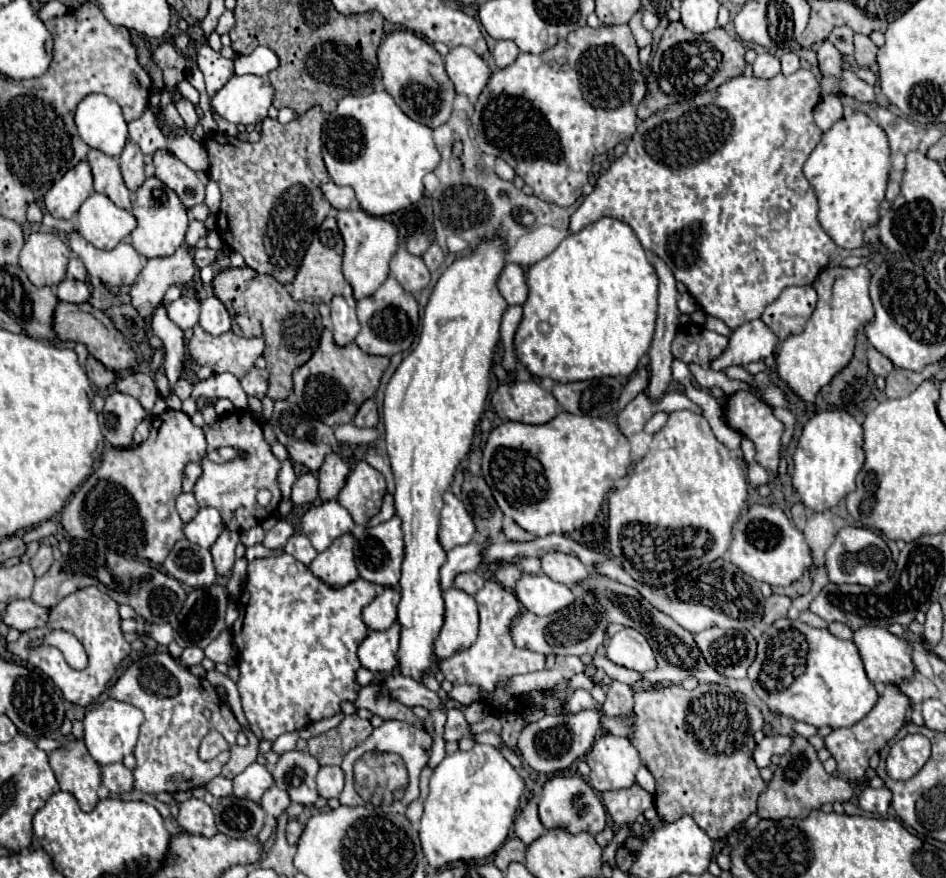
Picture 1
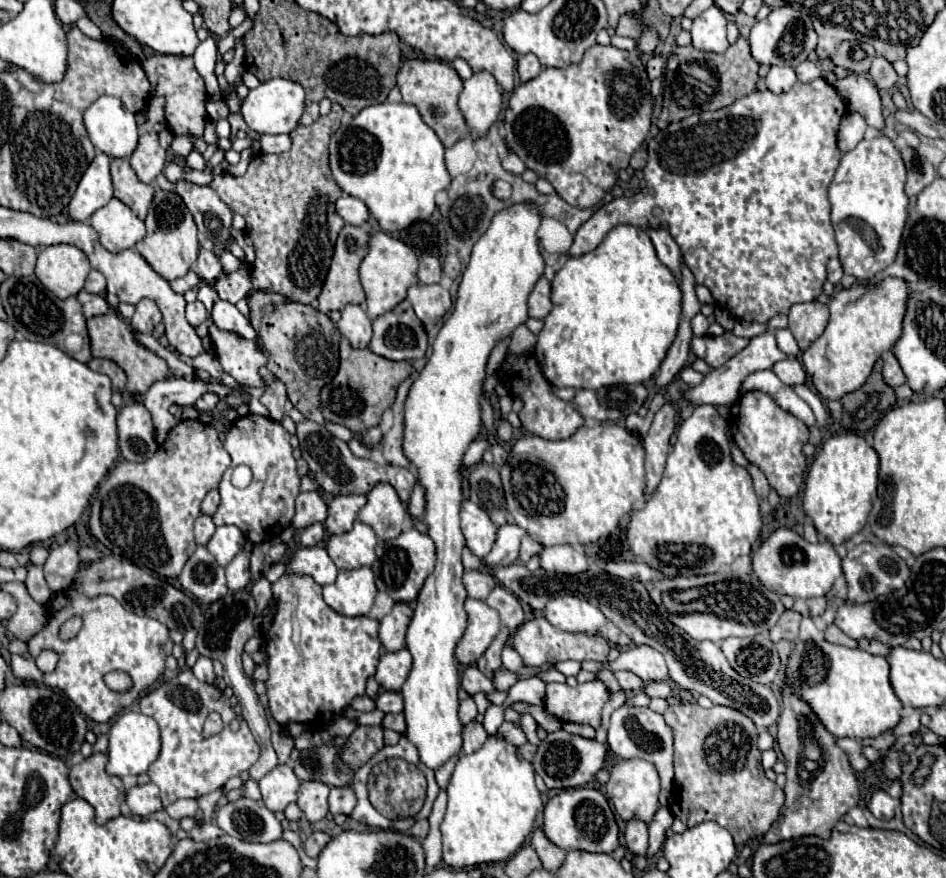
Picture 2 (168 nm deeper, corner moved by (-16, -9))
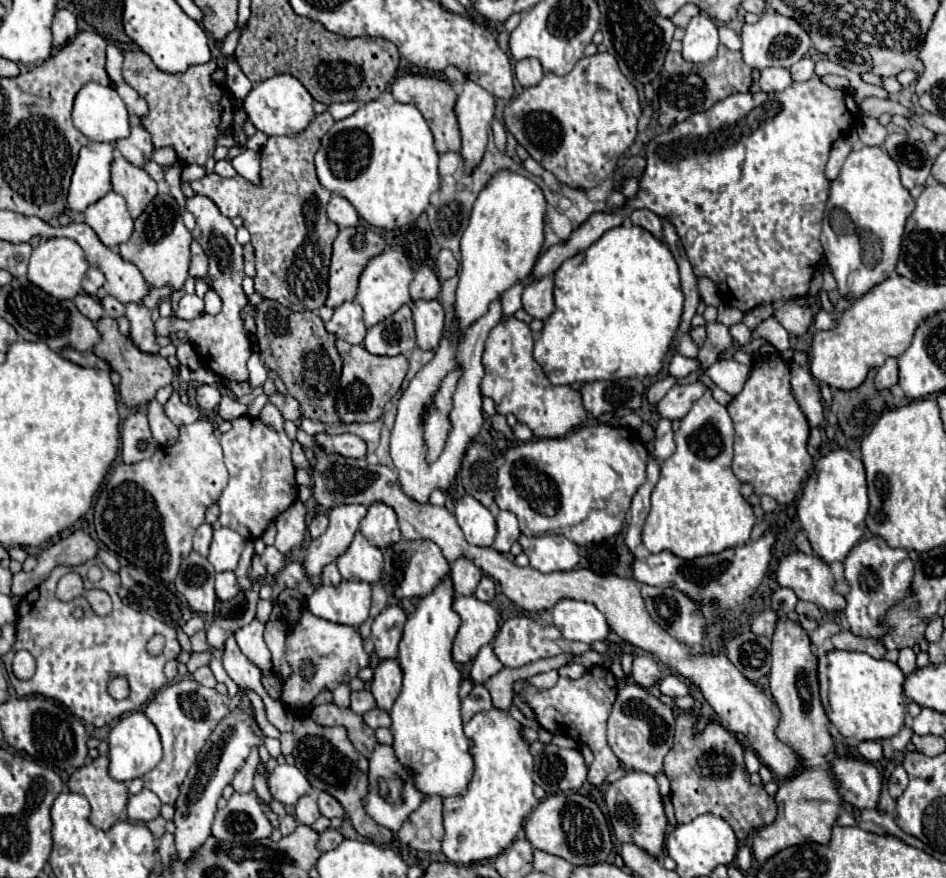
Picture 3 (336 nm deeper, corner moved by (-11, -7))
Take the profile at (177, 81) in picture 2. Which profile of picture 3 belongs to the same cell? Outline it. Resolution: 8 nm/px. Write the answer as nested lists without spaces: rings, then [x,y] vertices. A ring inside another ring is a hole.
[[[125,51],[125,75],[123,79],[147,101],[149,115],[141,119],[141,125],[151,133],[153,145],[175,147],[177,157],[191,165],[205,165],[207,157],[213,155],[215,139],[225,133],[233,123],[233,103],[225,95],[225,89],[213,85],[211,73],[215,61],[207,65],[191,65],[187,71],[171,75],[155,67],[151,57],[143,51]]]

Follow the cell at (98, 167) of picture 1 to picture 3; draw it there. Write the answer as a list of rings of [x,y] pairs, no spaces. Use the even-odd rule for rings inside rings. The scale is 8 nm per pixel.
[[[115,155],[111,163],[111,185],[113,191],[127,201],[133,219],[137,219],[157,195],[157,183],[141,167],[131,165],[123,155]]]

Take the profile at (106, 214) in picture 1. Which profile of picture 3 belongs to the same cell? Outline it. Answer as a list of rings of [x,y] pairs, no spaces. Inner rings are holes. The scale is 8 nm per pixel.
[[[109,191],[103,199],[85,209],[85,223],[97,233],[97,237],[111,249],[129,241],[133,235],[133,219],[119,193]]]

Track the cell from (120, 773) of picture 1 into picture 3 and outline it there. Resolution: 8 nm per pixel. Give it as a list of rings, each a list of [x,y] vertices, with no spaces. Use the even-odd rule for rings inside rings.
[[[141,789],[137,795],[131,795],[127,801],[127,813],[133,821],[151,821],[159,815],[161,801],[153,791]]]

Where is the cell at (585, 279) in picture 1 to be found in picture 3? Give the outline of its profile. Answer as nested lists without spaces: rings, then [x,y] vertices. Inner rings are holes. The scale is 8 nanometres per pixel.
[[[635,225],[613,227],[589,249],[563,261],[563,265],[555,271],[553,293],[555,311],[545,319],[545,327],[535,339],[535,359],[553,385],[623,377],[653,377],[659,373],[663,355],[675,337],[683,313],[679,271],[663,241]]]

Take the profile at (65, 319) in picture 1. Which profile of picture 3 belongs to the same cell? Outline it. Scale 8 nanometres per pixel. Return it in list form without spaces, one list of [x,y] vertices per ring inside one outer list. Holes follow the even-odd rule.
[[[101,317],[97,321],[97,331],[101,335],[101,341],[91,349],[97,357],[105,359],[119,375],[121,375],[121,385],[119,385],[119,393],[121,393],[121,401],[127,407],[139,407],[145,405],[147,401],[151,401],[157,393],[157,389],[169,385],[173,381],[173,369],[167,363],[165,357],[161,355],[153,355],[153,353],[143,353],[129,337],[121,335],[117,329],[117,321],[111,317]]]

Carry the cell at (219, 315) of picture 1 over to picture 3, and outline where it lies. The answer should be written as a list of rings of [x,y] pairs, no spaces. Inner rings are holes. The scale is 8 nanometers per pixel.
[[[209,289],[207,295],[205,295],[205,313],[217,315],[219,309],[221,309],[221,299],[219,299],[219,295],[217,295],[213,289]]]

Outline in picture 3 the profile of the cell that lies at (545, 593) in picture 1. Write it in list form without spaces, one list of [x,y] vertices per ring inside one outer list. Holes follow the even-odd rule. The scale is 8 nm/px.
[[[561,599],[553,607],[553,625],[563,633],[569,641],[605,641],[609,633],[609,625],[605,615],[591,603]]]

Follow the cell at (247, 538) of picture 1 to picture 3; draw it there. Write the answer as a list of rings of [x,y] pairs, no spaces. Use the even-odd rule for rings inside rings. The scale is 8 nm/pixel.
[[[267,547],[261,555],[261,563],[265,565],[269,575],[277,575],[285,567],[285,555],[281,555],[275,547]]]

